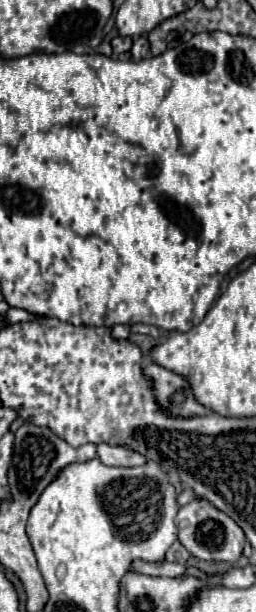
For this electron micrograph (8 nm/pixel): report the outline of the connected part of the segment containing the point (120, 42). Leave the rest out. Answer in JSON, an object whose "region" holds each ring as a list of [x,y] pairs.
{"region":[[[113,37],[111,39],[111,47],[113,47],[113,53],[115,55],[121,55],[121,53],[127,53],[129,49],[131,49],[131,43],[133,43],[133,39],[131,37]]]}

